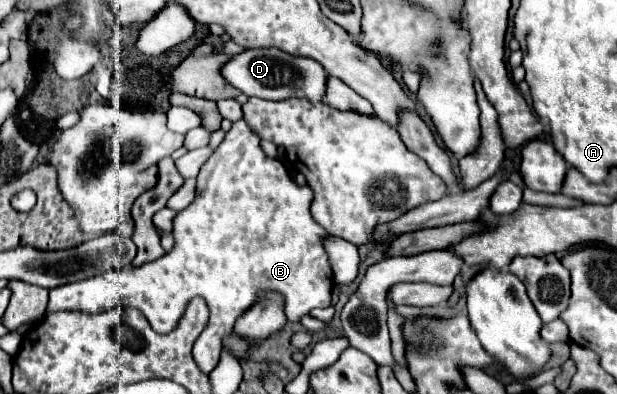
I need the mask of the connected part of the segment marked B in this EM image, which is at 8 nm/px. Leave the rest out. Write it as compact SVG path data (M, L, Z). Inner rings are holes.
M245 120L233 122L219 148L209 156L197 176L195 200L185 210L177 212L177 216L173 218L173 250L139 268L111 270L93 276L91 280L79 280L51 290L45 316L63 310L99 314L109 312L117 306L131 306L145 314L155 332L171 332L183 318L187 304L195 296L199 296L207 302L209 320L207 328L196 340L192 352L195 362L201 366L201 371L209 374L218 364L223 336L227 332L233 332L235 320L241 316L241 312L247 312L251 304L257 304L261 294L279 292L283 296L285 316L291 322L299 322L301 316L309 314L309 310L313 308L331 306L333 272L323 250L323 238L327 236L327 232L313 220L309 212L311 196L311 188L299 186L291 180L283 162L263 154L259 138L251 132Z

